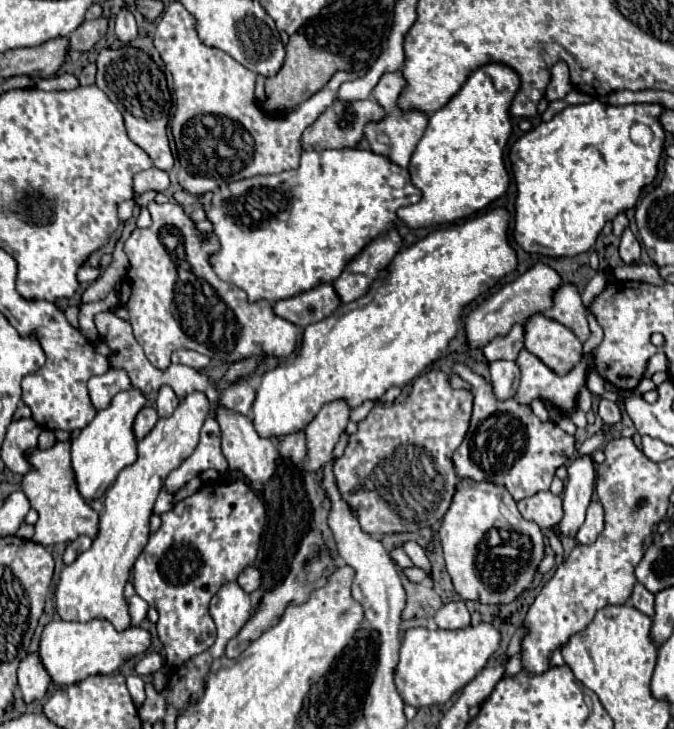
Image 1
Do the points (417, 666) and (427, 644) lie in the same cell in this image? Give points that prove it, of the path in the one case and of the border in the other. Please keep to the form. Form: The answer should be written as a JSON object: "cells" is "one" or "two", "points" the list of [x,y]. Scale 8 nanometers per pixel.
{"cells":"one","points":[[425,655]]}

